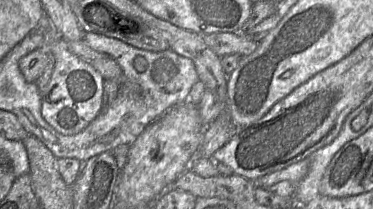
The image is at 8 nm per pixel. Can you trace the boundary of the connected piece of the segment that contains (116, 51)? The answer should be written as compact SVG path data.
M86 32L84 39L86 44L93 50L106 53L113 58L122 69L122 73L130 79L139 78L139 72L134 67L137 56L154 56L166 51L152 52L133 47L119 39L107 37L98 33Z

